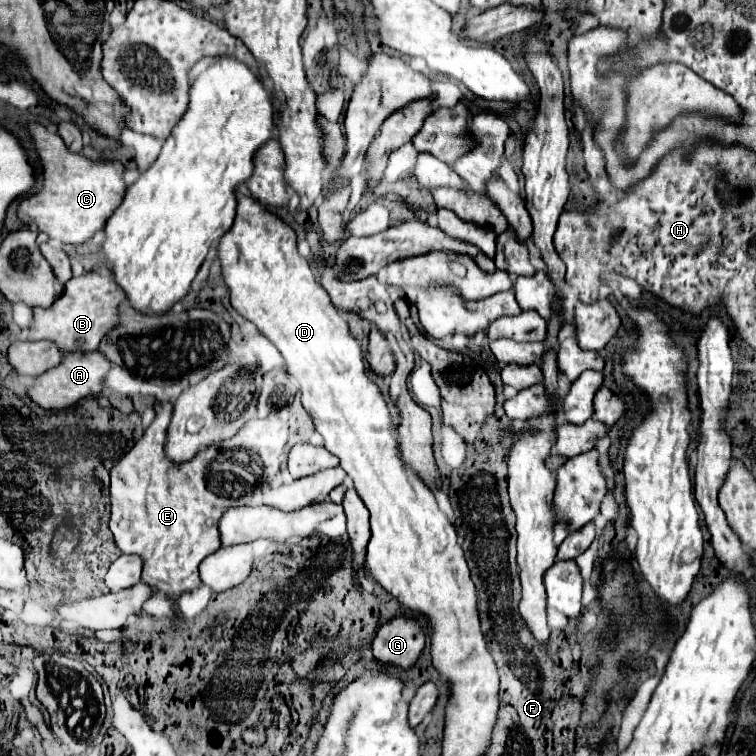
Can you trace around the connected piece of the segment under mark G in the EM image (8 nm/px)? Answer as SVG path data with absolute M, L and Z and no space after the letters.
M394 618L378 628L372 642L374 658L384 666L394 666L402 672L410 670L424 648L424 632L410 618Z

